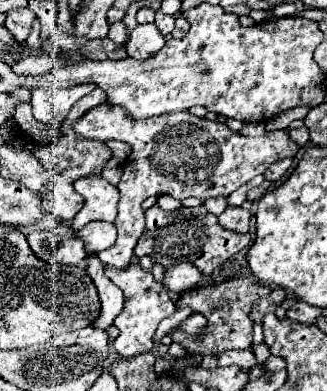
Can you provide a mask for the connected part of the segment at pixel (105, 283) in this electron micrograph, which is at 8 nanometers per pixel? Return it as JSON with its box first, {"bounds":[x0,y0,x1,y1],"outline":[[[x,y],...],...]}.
{"bounds":[87,254,123,330],"outline":[[[95,254],[87,256],[87,274],[91,276],[101,300],[99,318],[91,326],[107,330],[113,324],[113,320],[119,316],[119,312],[123,310],[123,292],[103,274],[103,264],[99,262]]]}

